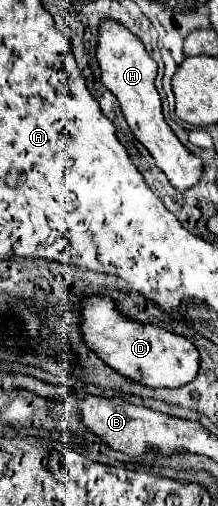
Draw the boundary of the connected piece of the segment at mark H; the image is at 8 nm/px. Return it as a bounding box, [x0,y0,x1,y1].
[96,18,202,190]

